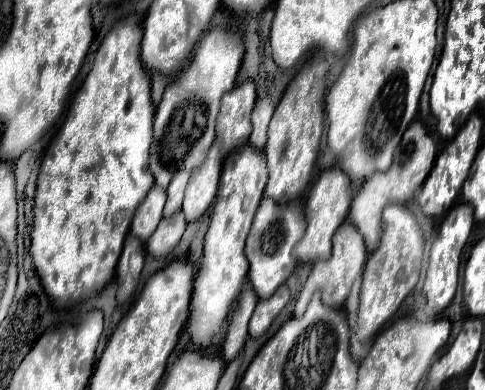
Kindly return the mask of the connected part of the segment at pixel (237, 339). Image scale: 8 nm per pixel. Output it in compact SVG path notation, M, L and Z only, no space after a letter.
M245 290L241 296L239 296L239 304L233 312L233 318L231 318L231 324L229 324L229 330L227 330L227 336L225 336L225 342L223 342L223 358L225 362L231 362L239 350L243 348L245 340L249 338L249 332L247 332L247 324L249 324L249 318L255 310L255 304L257 304L257 294L253 290Z

